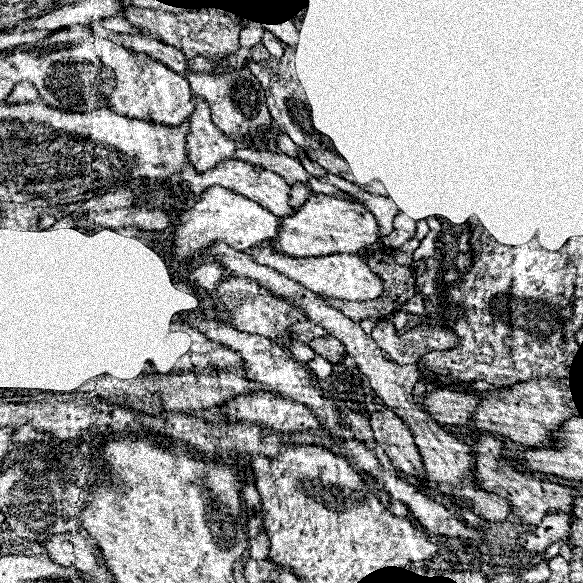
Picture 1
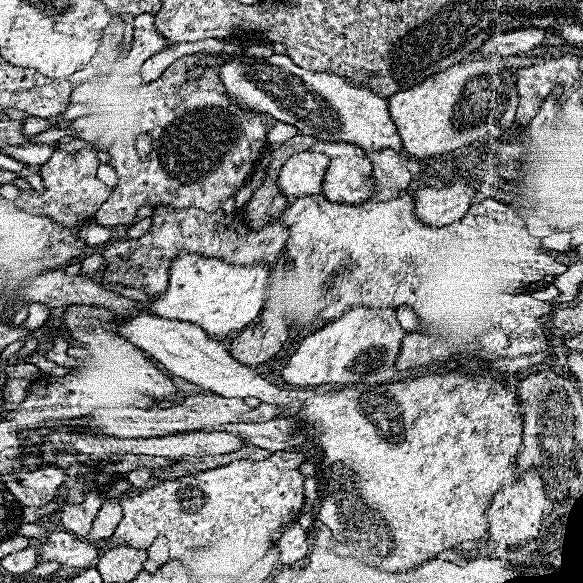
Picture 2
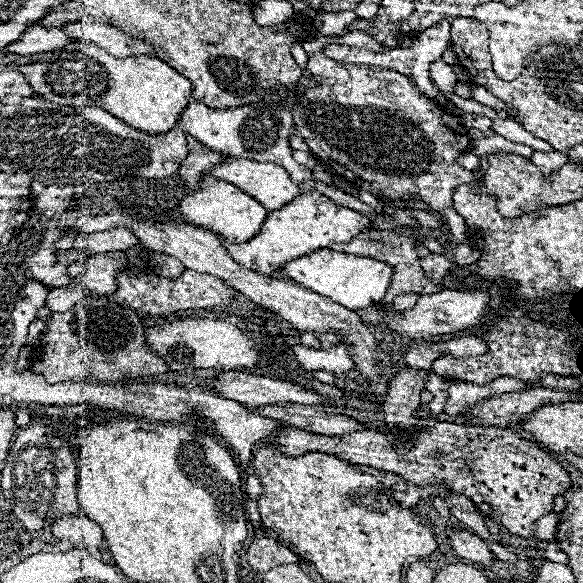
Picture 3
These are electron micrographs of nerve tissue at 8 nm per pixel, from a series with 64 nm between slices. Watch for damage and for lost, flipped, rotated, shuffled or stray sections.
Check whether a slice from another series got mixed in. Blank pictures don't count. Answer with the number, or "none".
none

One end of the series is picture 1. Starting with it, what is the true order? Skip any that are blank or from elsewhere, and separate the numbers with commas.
1, 3, 2

